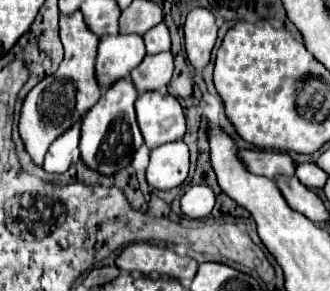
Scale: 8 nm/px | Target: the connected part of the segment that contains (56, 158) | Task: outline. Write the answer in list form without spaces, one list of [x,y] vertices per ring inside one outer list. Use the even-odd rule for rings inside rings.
[[[75,122],[65,134],[57,138],[57,142],[53,142],[53,146],[49,146],[49,154],[45,154],[43,168],[51,174],[65,172],[73,162],[73,154],[75,148],[79,146],[79,138],[81,138],[81,122]]]

